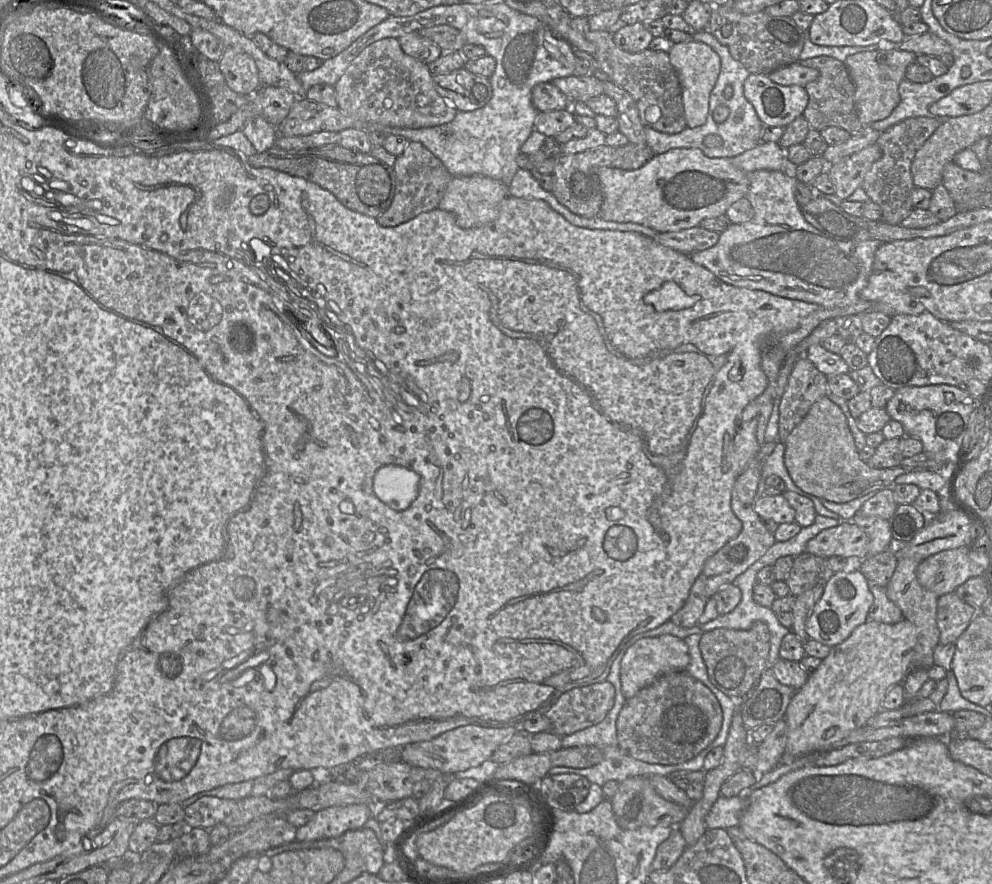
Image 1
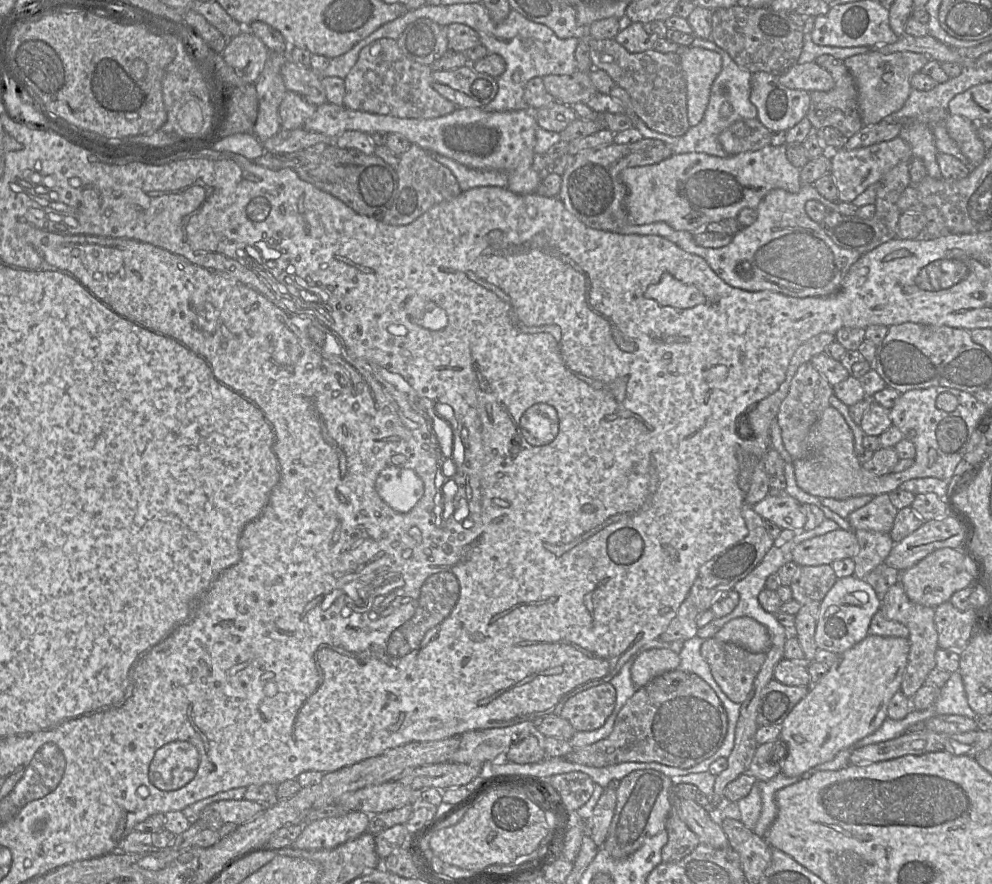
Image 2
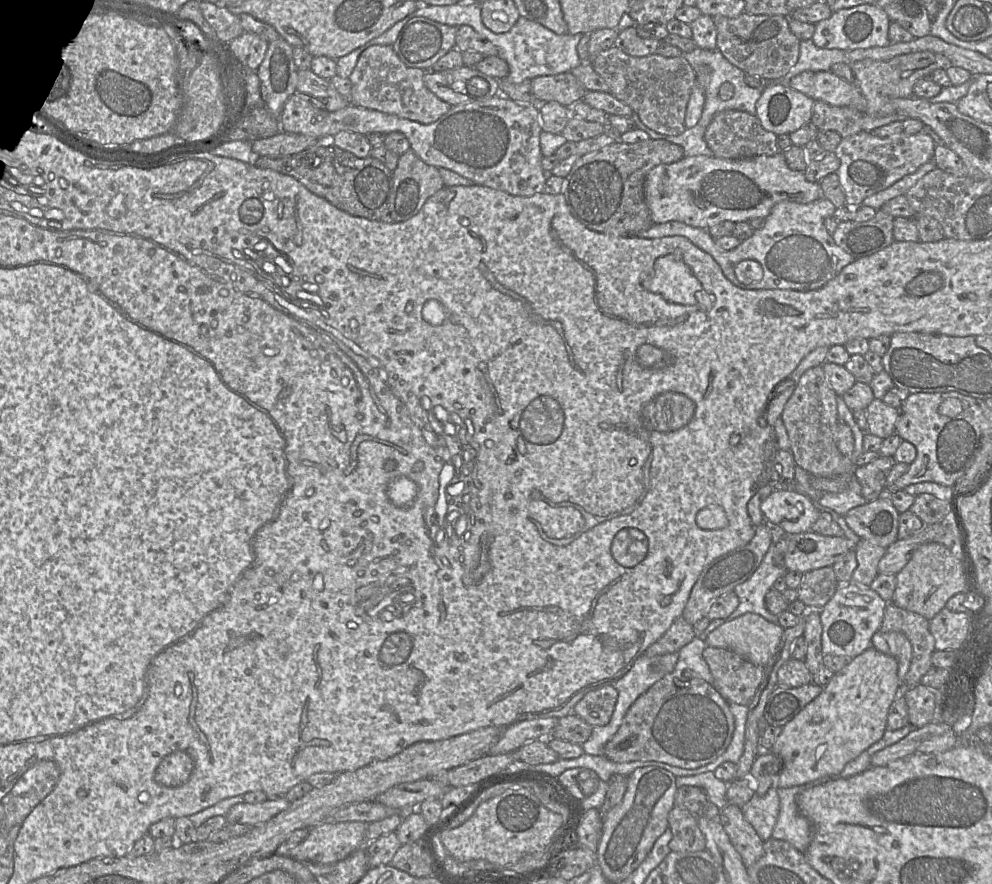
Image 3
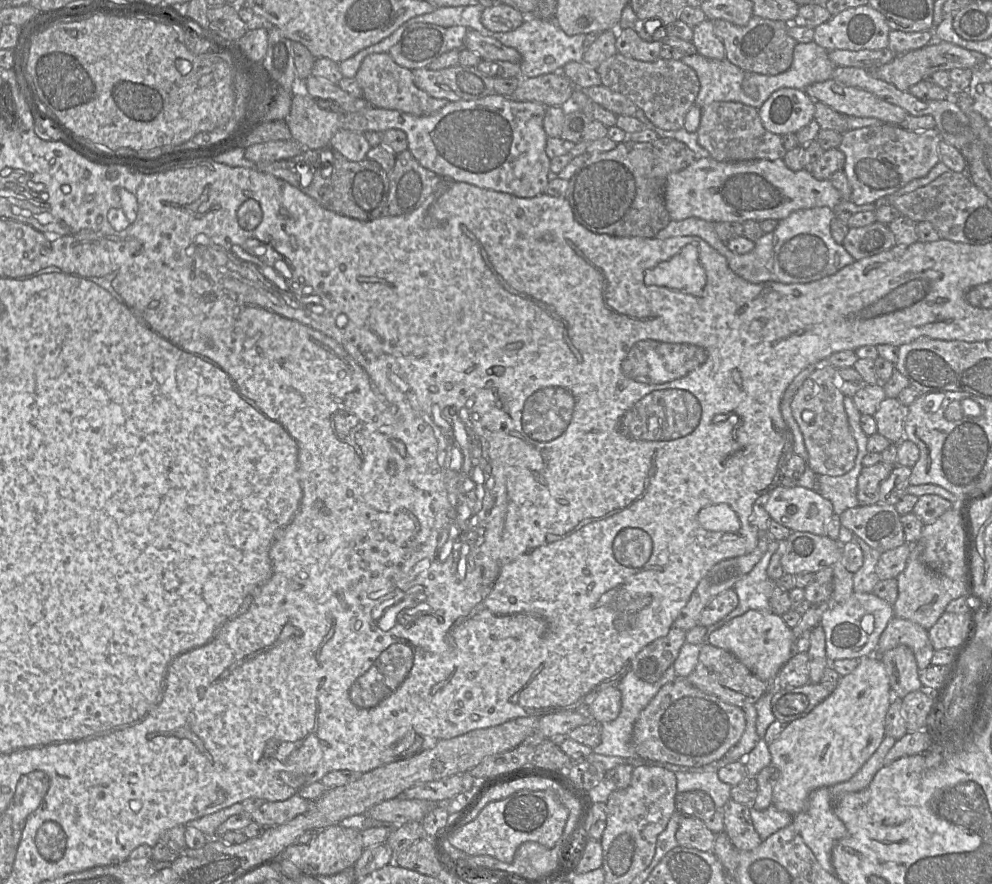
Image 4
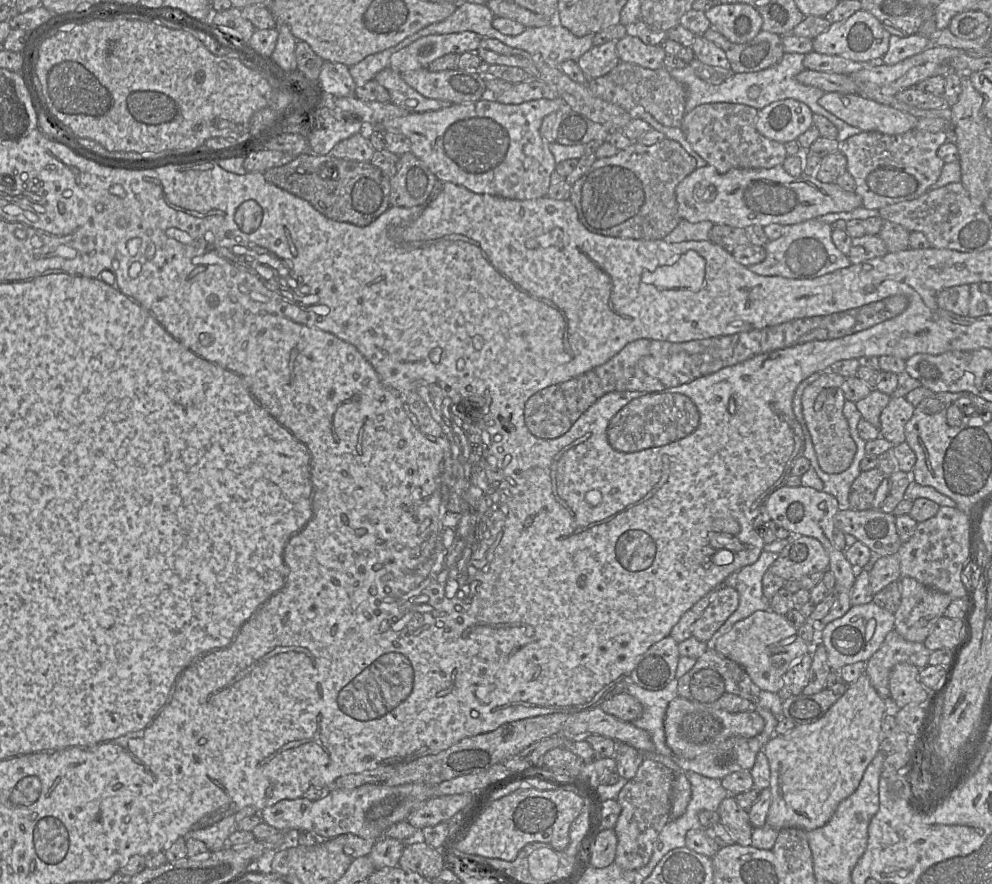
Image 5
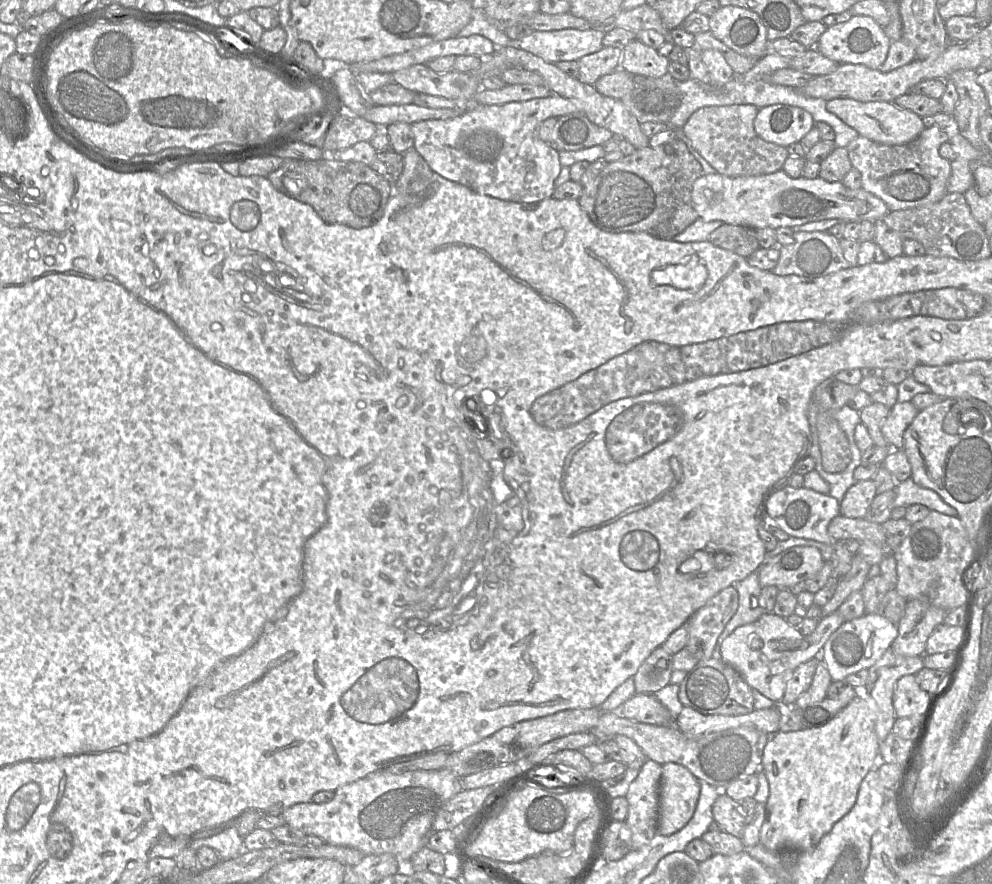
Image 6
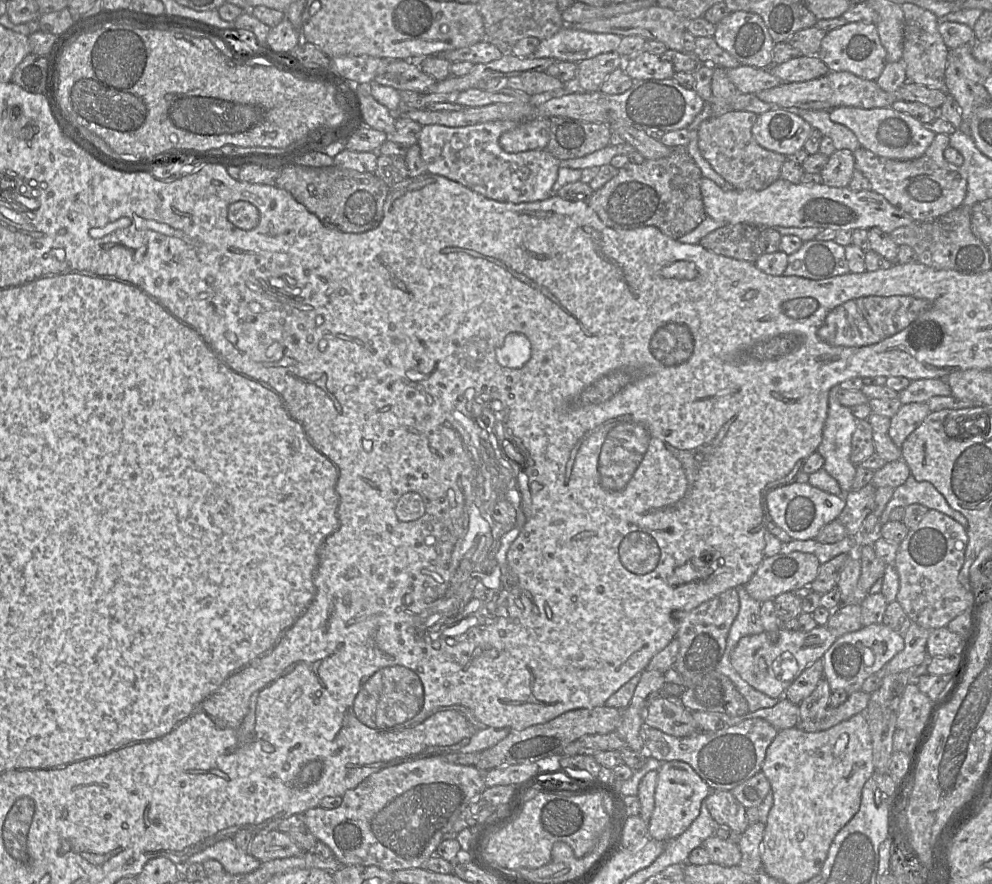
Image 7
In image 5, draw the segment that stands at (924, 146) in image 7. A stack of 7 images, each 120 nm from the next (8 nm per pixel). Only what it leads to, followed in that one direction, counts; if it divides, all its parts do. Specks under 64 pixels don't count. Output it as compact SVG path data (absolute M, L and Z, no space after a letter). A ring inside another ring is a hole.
M826 92L819 104L847 124L861 131L897 135L916 128L918 118L858 94Z

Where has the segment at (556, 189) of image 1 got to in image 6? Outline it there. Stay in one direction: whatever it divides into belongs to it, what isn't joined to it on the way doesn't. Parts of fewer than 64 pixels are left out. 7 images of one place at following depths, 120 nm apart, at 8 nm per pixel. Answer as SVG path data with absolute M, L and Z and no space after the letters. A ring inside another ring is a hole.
M674 139L657 147L636 149L631 155L608 163L603 171L583 188L578 202L593 224L602 231L644 232L659 239L672 240L698 219L691 192L694 182L703 174L702 166L688 151L685 143Z

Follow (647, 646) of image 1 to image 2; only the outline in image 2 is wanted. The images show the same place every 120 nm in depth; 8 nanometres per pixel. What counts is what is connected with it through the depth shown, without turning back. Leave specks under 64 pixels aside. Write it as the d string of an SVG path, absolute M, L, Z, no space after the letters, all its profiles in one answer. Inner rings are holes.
M649 649L637 654L631 667L631 679L636 688L647 685L655 677L676 670L680 656L670 649Z

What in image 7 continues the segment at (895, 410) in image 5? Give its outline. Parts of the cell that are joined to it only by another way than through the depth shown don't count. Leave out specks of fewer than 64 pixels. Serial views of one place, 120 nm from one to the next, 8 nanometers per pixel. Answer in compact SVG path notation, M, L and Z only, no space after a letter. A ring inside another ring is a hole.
M926 403L903 404L890 418L888 434L894 444L901 449L906 438L922 423L930 413Z

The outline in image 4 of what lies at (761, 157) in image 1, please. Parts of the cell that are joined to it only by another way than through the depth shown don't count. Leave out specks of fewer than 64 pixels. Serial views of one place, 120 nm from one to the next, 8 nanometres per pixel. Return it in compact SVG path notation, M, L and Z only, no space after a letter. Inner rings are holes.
M711 157L694 161L667 178L665 203L673 221L698 218L711 223L780 221L801 209L829 207L842 202L829 180L817 180L808 169L792 171L783 159L718 162Z

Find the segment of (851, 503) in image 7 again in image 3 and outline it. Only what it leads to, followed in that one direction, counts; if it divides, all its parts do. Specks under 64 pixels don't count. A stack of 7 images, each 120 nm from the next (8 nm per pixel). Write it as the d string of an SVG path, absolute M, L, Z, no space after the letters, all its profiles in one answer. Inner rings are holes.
M879 455L876 459L855 467L854 475L858 480L862 496L866 502L871 502L885 494L885 481L895 464L892 457Z

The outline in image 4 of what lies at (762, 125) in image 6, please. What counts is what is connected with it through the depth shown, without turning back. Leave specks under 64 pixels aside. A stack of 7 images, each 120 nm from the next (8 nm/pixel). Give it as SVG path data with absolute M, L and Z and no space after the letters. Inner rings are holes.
M782 88L773 92L758 109L763 127L779 136L796 134L815 114L815 101L803 90Z

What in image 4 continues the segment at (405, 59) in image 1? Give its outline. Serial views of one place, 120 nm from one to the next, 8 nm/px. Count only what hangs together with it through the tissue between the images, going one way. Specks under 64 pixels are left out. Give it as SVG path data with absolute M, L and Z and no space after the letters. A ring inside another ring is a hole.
M389 53L367 55L354 79L363 91L363 98L376 108L397 110L421 117L432 115L450 103L447 99L431 97L419 89L414 83L413 71L395 63Z

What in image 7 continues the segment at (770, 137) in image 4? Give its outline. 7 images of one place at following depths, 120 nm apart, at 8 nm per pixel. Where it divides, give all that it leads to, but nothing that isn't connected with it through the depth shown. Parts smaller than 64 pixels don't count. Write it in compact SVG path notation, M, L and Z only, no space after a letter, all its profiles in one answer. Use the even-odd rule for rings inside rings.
M730 110L704 120L697 130L698 147L712 168L738 190L760 191L780 178L787 156L761 147L753 138L752 127L758 115L748 111Z

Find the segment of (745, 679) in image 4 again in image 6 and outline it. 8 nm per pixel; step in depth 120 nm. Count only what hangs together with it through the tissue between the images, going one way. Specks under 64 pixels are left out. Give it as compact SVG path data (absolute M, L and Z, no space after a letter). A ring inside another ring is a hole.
M710 658L698 661L679 684L678 699L684 707L703 715L739 716L754 710L752 688L733 667L722 660Z

